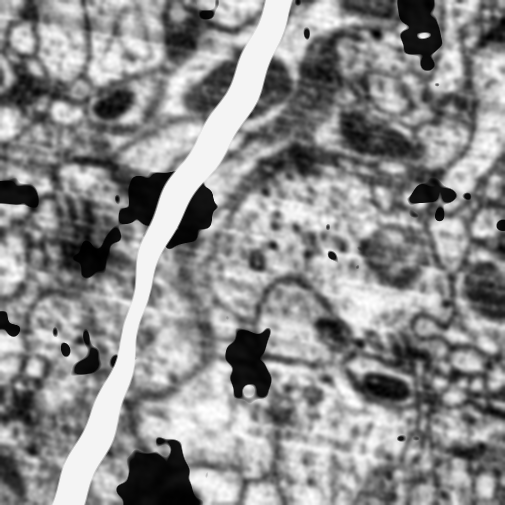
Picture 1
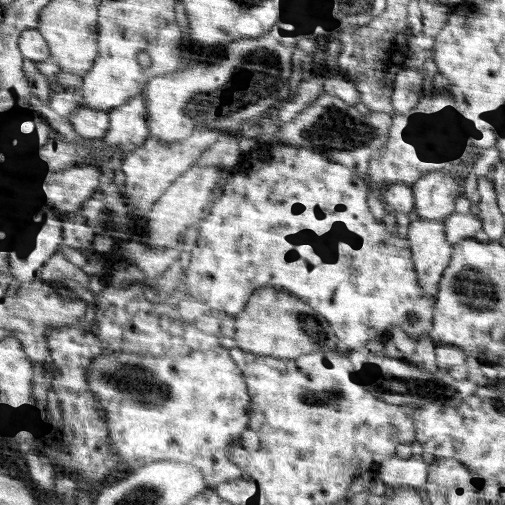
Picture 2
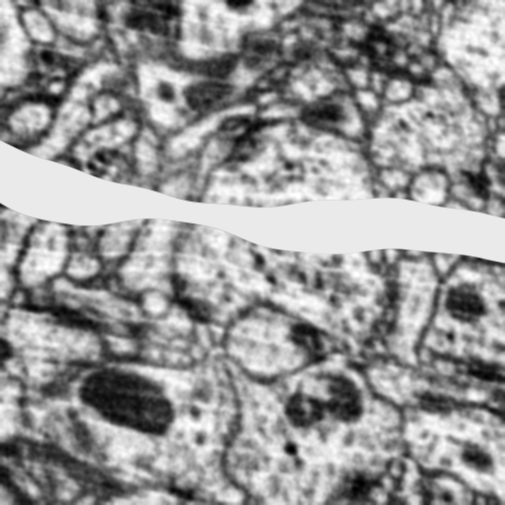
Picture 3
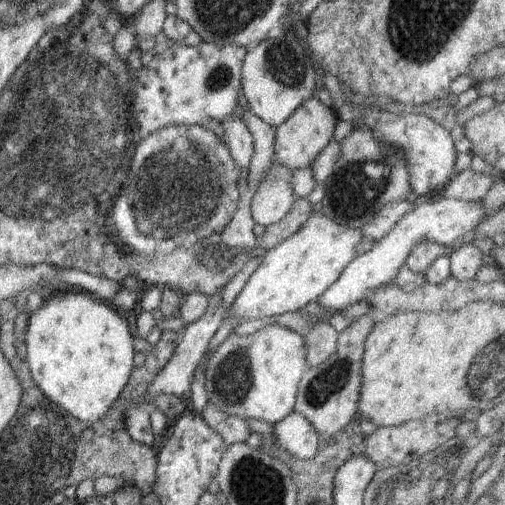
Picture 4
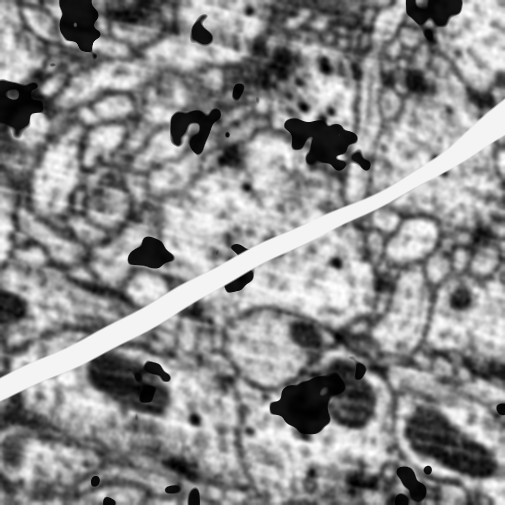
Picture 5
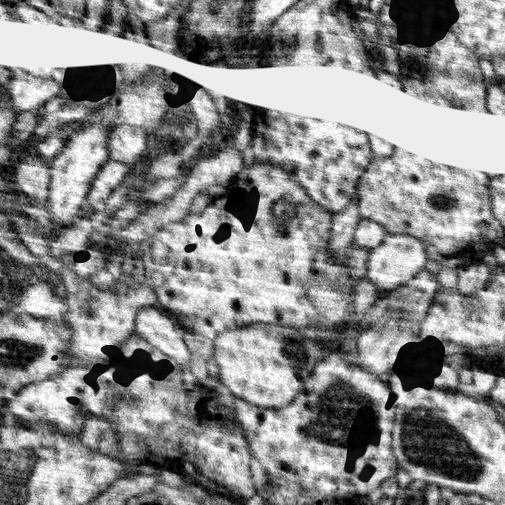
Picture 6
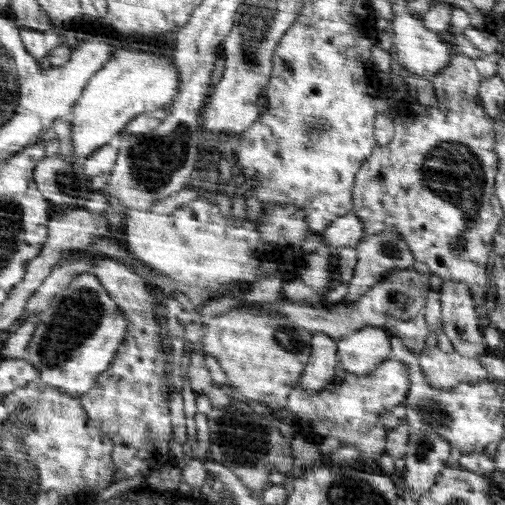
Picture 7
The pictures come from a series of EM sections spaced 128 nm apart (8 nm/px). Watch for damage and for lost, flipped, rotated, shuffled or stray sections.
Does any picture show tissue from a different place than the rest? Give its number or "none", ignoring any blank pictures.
4

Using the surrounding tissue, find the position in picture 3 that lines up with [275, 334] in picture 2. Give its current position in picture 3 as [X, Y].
[273, 344]

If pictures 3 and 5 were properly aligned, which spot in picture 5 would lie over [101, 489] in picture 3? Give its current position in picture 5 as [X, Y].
[98, 471]

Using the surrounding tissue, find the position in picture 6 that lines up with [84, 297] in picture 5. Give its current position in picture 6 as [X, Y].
[89, 338]

